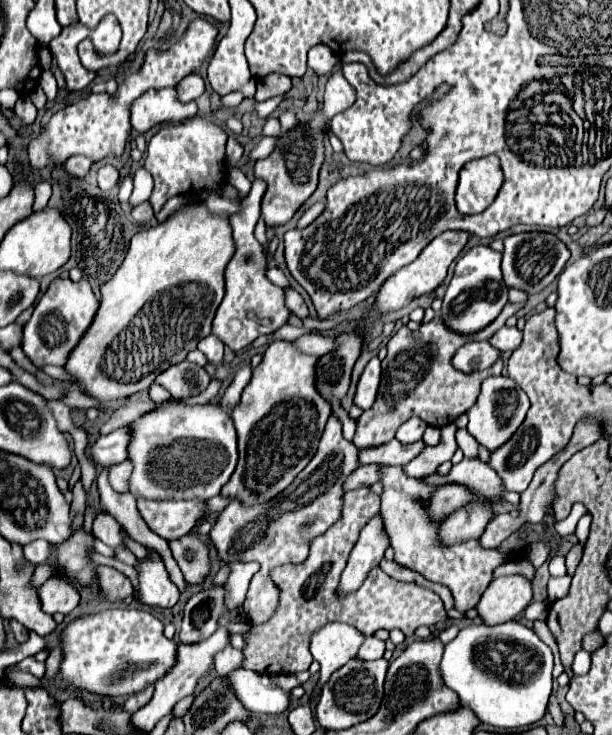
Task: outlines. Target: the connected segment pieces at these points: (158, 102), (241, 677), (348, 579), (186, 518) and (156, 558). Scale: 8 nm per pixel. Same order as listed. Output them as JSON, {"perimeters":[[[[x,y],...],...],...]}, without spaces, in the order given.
{"perimeters":[[[[174,87],[149,89],[145,96],[137,98],[131,108],[133,130],[145,134],[149,128],[163,122],[183,122],[197,116],[195,102],[181,103]]],[[[233,670],[223,678],[223,682],[235,692],[237,700],[251,712],[279,714],[289,706],[289,694],[283,692],[267,674],[253,670]]],[[[377,514],[361,530],[359,540],[355,542],[355,546],[349,554],[349,562],[341,574],[339,588],[337,588],[339,596],[347,596],[351,592],[357,592],[357,588],[361,588],[361,584],[365,582],[367,574],[373,568],[377,568],[379,562],[383,560],[383,554],[389,546],[389,538],[381,536],[381,528],[383,528],[383,520]]],[[[137,500],[137,508],[147,526],[165,540],[175,540],[189,534],[205,514],[203,500]]],[[[147,548],[147,556],[135,564],[139,580],[139,600],[147,606],[171,608],[179,600],[179,590],[171,582],[161,554]]]]}

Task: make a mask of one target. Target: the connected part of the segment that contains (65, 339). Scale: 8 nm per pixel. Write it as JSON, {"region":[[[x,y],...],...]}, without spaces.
{"region":[[[55,278],[39,298],[31,320],[23,328],[23,352],[33,360],[37,368],[41,368],[43,364],[63,366],[77,340],[83,336],[85,328],[91,324],[97,308],[99,300],[95,298],[87,280],[73,282],[69,278]]]}

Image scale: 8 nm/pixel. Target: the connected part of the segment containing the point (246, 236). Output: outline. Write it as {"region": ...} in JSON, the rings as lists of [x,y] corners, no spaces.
{"region":[[[253,180],[247,196],[241,196],[231,184],[223,188],[223,198],[237,202],[239,212],[229,216],[233,228],[233,240],[235,240],[235,254],[225,268],[225,298],[217,308],[213,320],[213,334],[233,352],[249,346],[259,336],[271,334],[277,328],[285,326],[291,316],[291,310],[285,306],[283,290],[265,278],[265,254],[263,254],[263,246],[255,238],[255,224],[259,220],[259,204],[263,192],[265,192],[263,180]]]}

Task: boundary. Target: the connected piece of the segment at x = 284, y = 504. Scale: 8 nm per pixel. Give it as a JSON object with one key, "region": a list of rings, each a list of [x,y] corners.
{"region":[[[331,414],[319,450],[313,460],[303,468],[303,472],[293,480],[281,496],[251,508],[243,508],[241,502],[229,502],[229,506],[217,516],[209,538],[217,550],[217,556],[223,564],[229,562],[259,562],[260,570],[253,576],[243,608],[253,626],[263,624],[265,618],[273,616],[279,602],[279,589],[273,583],[269,572],[273,566],[281,564],[299,564],[307,558],[309,542],[313,536],[319,536],[329,528],[337,516],[341,516],[341,484],[353,468],[359,466],[357,448],[353,442],[343,438],[341,422]]]}

